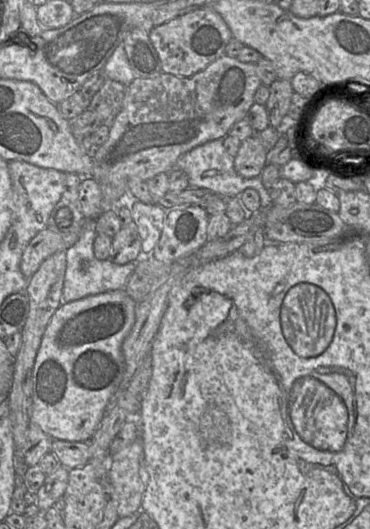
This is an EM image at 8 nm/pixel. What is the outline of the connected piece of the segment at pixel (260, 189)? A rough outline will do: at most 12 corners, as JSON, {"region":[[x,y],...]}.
{"region":[[223,139],[182,155],[176,167],[189,187],[224,199],[247,188],[258,192],[261,209],[272,200],[260,177],[244,178]]}

